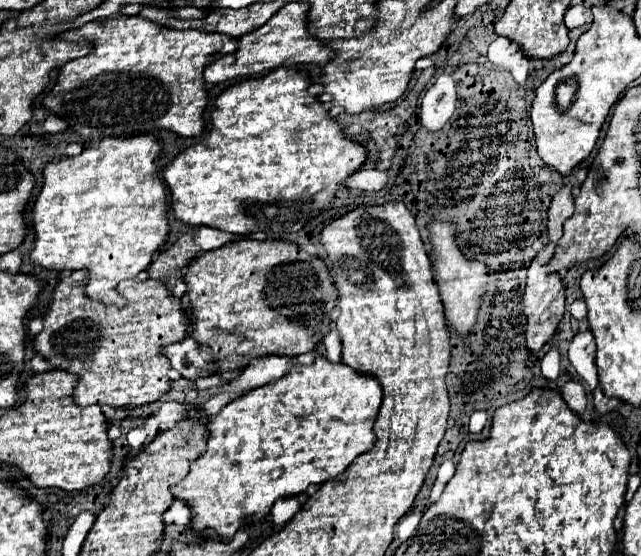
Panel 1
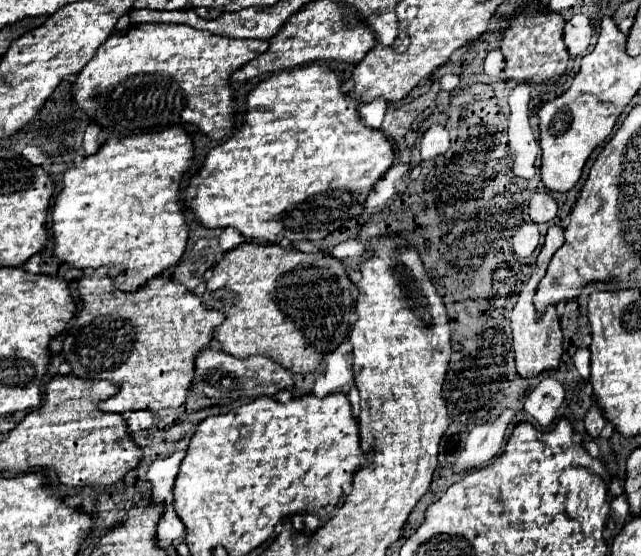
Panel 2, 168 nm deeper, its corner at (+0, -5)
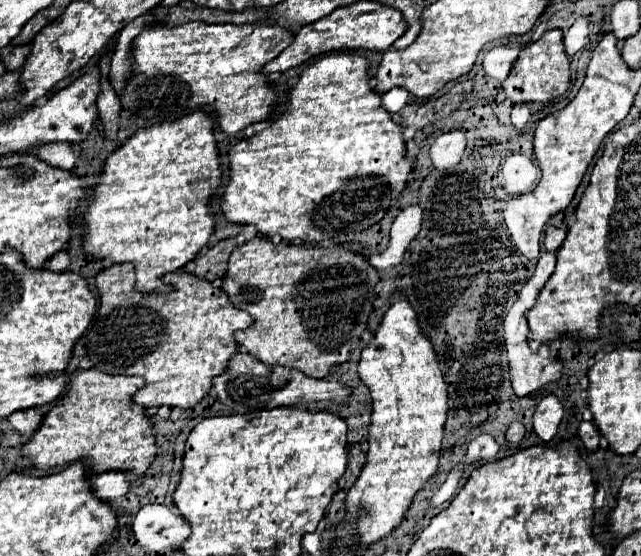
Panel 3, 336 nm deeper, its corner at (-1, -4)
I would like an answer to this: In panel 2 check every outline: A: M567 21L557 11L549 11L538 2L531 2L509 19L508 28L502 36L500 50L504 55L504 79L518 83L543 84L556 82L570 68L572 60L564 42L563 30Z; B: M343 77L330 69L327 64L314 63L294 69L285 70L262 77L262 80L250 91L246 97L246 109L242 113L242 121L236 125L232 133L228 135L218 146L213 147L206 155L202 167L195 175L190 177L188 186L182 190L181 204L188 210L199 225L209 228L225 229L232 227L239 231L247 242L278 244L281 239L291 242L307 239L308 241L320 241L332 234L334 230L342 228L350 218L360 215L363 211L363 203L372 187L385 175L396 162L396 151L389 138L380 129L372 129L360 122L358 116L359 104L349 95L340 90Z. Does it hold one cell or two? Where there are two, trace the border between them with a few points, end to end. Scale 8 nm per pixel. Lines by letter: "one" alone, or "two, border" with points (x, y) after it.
A: one
B: one

